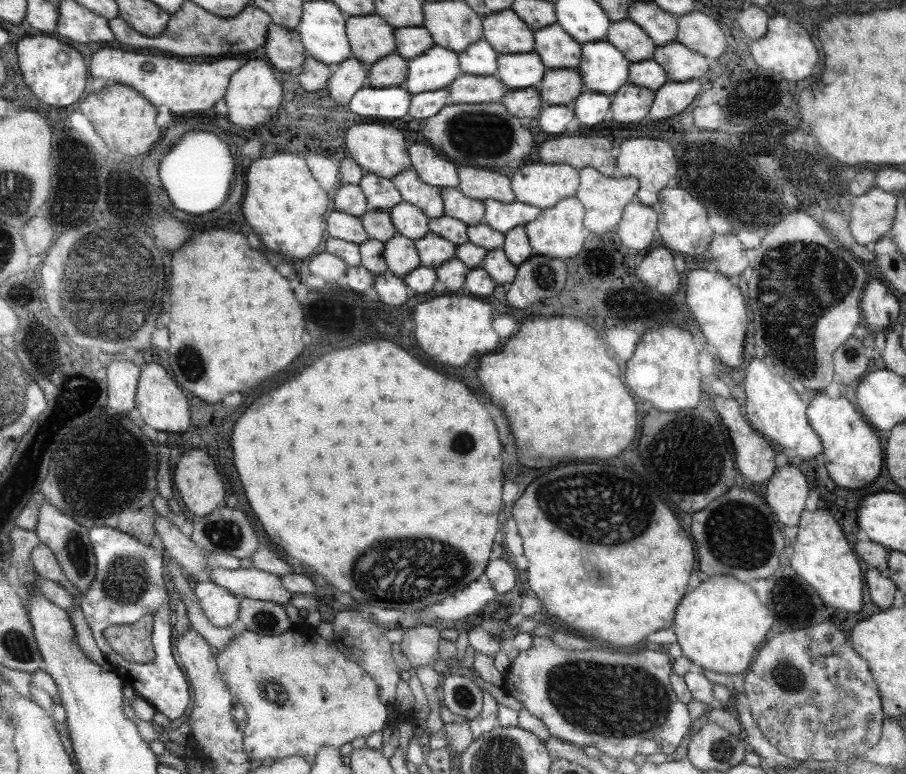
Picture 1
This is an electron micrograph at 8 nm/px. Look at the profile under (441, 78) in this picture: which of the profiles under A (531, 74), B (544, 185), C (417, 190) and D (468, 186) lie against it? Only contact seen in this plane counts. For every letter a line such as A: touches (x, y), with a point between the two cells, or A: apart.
A: apart
B: apart
C: apart
D: apart

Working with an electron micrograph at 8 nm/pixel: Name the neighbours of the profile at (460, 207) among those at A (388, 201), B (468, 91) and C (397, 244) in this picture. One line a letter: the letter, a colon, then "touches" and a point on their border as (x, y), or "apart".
A: apart
B: apart
C: apart

